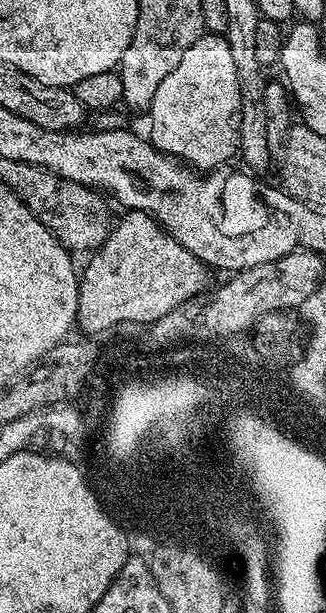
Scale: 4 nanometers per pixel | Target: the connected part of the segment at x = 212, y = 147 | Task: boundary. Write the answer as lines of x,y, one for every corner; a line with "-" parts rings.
205,33
178,61
170,74
158,85
150,108
152,135
150,142
158,151
171,155
196,169
216,169
219,163
237,154
240,146
240,90
238,69
234,67
234,56
230,53
228,40
220,33

